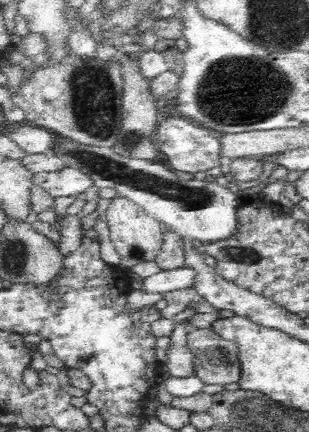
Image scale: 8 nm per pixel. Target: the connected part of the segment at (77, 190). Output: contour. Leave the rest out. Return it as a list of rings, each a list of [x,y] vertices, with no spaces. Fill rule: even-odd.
[[[66,167],[62,171],[34,173],[34,184],[48,191],[54,198],[71,197],[74,199],[95,185],[84,172],[70,167]]]

